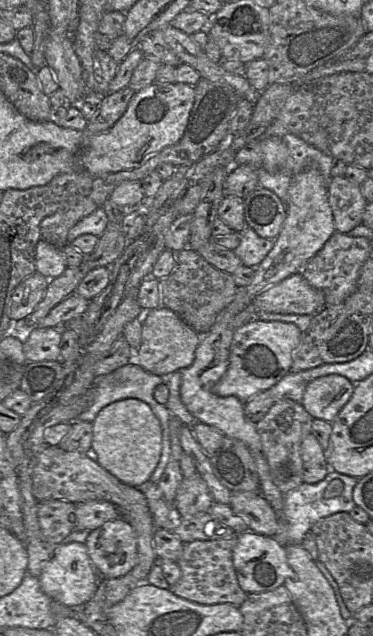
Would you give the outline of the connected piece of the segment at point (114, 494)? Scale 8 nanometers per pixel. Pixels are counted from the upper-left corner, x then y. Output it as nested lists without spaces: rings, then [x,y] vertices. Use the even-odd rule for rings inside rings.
[[[46,446],[37,456],[32,474],[32,494],[37,501],[63,500],[73,504],[90,500],[104,500],[117,507],[122,518],[134,530],[137,540],[137,562],[125,575],[115,578],[102,578],[97,589],[84,607],[88,620],[105,620],[106,612],[116,603],[122,601],[131,590],[143,582],[156,562],[153,548],[154,524],[147,500],[137,488],[129,486],[103,469],[96,460],[87,457],[84,453],[69,452],[58,446]]]

